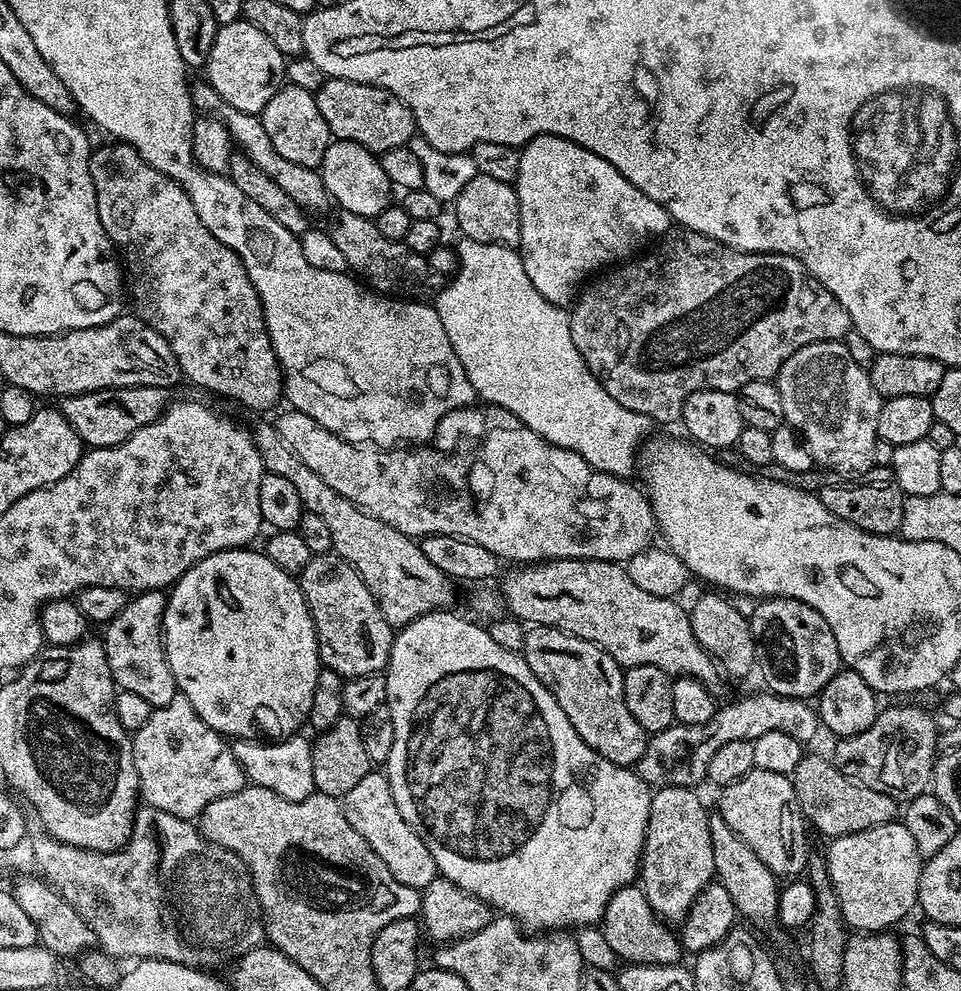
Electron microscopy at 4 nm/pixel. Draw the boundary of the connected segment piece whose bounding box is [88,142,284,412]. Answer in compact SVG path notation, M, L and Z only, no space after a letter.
M108 143L112 144L104 144L101 148L93 147L91 149L88 157L90 178L94 182L94 194L98 202L98 218L102 218L102 226L115 244L122 261L122 268L126 273L126 284L130 289L130 304L131 307L132 304L136 307L133 308L135 315L145 320L154 330L158 330L158 334L162 334L162 338L166 338L185 381L189 380L190 383L197 384L198 387L205 388L208 392L229 396L230 399L237 400L242 407L253 408L256 412L264 412L267 408L274 407L276 403L281 403L284 381L280 363L274 354L270 334L264 325L262 302L254 290L254 282L250 282L250 278L246 274L246 266L242 266L240 256L234 254L234 250L230 250L230 246L222 246L222 242L218 242L218 238L214 238L214 234L210 234L210 230L206 230L206 226L202 226L202 218L198 218L198 210L194 210L194 202L190 202L190 198L184 193L180 184L174 183L166 174L154 170L154 166L146 163L142 154L138 154L138 150L134 150L128 144Z

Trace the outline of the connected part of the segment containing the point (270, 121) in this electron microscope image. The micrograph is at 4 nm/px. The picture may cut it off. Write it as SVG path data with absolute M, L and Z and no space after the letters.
M285 83L274 94L274 98L266 102L259 117L266 126L270 146L274 146L274 150L278 150L282 158L287 158L290 162L298 162L298 166L319 169L322 158L334 137L326 126L326 118L322 118L321 112L318 111L318 102L313 93L302 90L302 86Z

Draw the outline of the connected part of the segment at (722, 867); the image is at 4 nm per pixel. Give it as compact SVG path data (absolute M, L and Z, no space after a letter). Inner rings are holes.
M718 814L709 815L708 825L710 826L710 846L714 850L715 879L734 898L734 906L741 917L753 920L756 924L773 923L777 919L777 904L780 893L778 891L778 877L726 826L726 822Z

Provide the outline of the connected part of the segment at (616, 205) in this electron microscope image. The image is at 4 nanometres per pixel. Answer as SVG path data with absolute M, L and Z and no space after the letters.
M550 134L536 136L529 144L523 145L519 153L518 174L514 181L520 203L518 251L530 282L534 282L534 290L538 290L538 294L542 294L546 302L571 305L589 277L615 265L615 260L626 259L631 252L638 251L651 236L660 238L669 231L670 217L667 208L654 202L654 198L642 194L638 186L622 178L622 174L618 174L618 170L614 170L614 166L610 166L606 158L598 158L598 154L590 154L590 150L582 146Z

